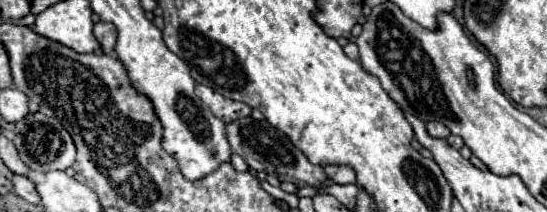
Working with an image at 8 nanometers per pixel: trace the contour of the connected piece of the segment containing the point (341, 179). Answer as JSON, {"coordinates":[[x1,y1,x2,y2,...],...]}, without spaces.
{"coordinates":[[326,165,324,171,334,183,356,183,356,171,348,165]]}

